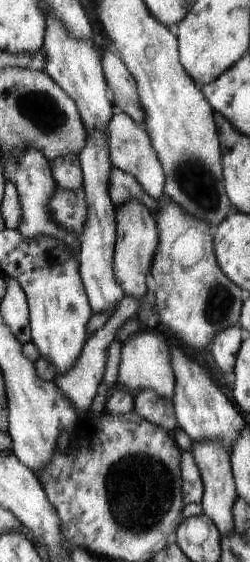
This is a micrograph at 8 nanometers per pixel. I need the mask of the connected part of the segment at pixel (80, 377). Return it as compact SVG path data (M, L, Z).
M130 295L124 296L118 305L118 309L114 315L109 316L104 323L104 327L96 331L93 336L87 338L84 347L76 359L76 363L62 375L57 375L52 381L58 389L62 392L62 395L70 401L70 405L74 407L76 415L87 414L98 405L97 393L98 387L102 383L103 375L106 368L107 350L111 342L115 339L116 331L120 329L121 325L127 321L133 315L137 315L138 309L140 309L140 301L130 297Z

